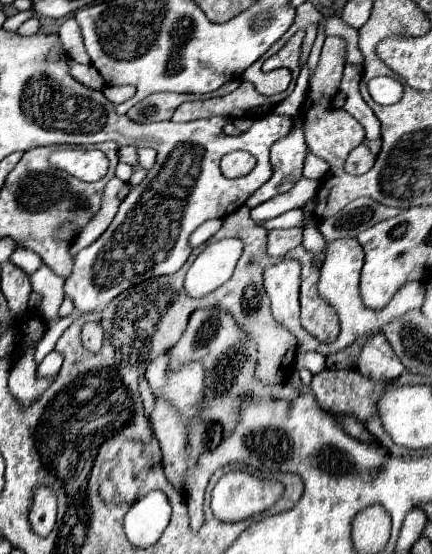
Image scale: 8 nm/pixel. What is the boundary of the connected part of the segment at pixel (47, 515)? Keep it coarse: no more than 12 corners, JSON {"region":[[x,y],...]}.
{"region":[[50,487],[35,491],[28,517],[34,533],[51,533],[57,498]]}

